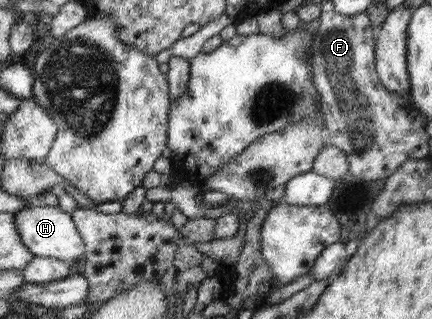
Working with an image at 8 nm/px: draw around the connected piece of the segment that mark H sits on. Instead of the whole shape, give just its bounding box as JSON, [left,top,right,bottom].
[16,203,86,263]

